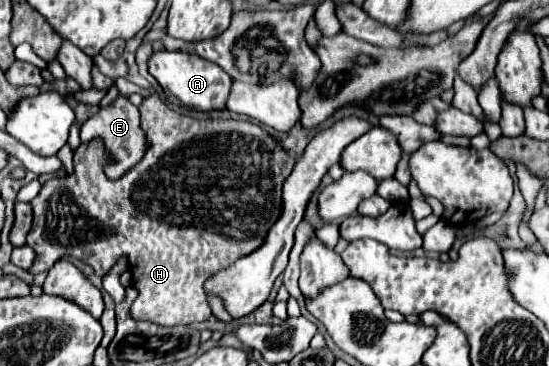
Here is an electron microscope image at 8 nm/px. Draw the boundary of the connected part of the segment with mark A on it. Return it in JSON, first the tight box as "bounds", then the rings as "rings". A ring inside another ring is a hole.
{"bounds":[148,50,232,110],"rings":[[[160,50],[154,52],[148,60],[148,72],[158,80],[162,86],[168,102],[192,110],[224,110],[226,108],[226,96],[230,94],[232,78],[222,72],[214,62],[208,62],[200,58],[198,54],[186,54],[186,52],[168,52]]]}

